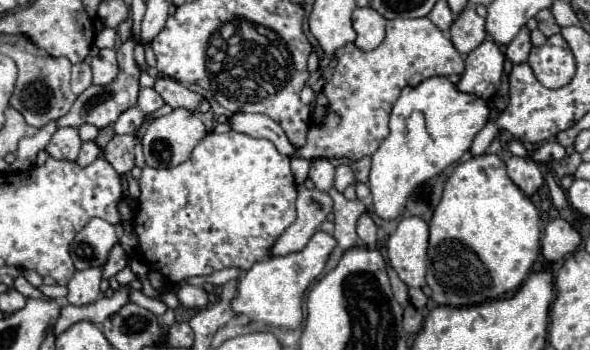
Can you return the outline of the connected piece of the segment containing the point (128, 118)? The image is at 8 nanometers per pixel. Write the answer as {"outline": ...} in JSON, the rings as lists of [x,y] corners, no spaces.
{"outline":[[[132,107],[116,119],[114,133],[136,133],[144,121],[146,121],[146,113],[142,113],[138,107]]]}

